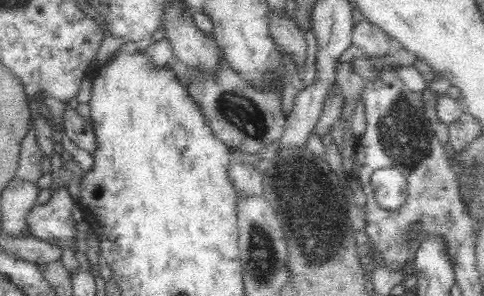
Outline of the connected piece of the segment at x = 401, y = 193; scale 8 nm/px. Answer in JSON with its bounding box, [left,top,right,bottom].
[372,168,408,209]

